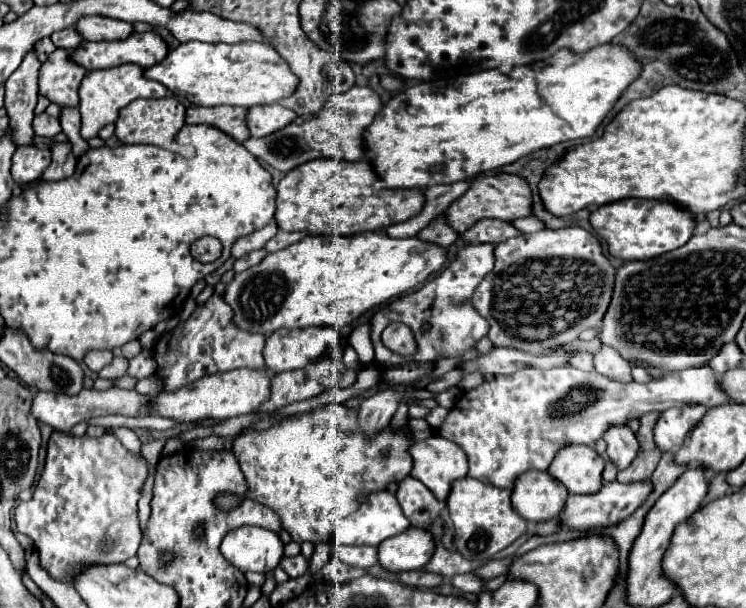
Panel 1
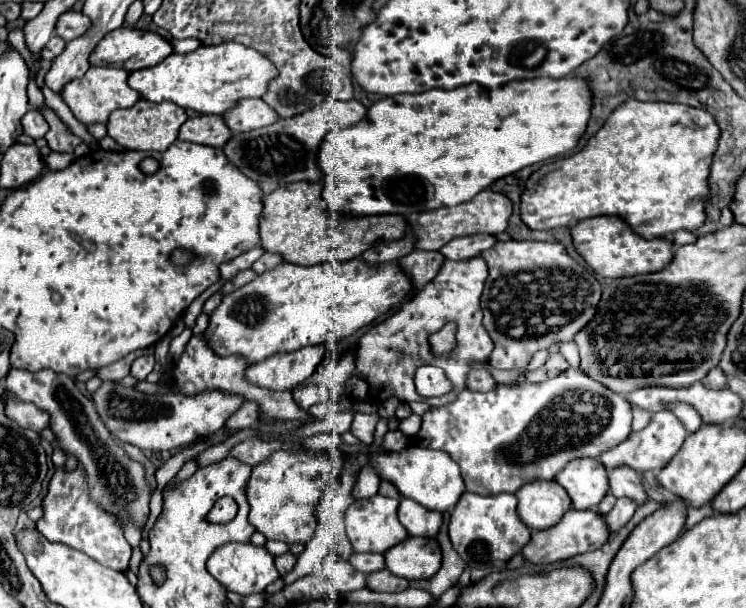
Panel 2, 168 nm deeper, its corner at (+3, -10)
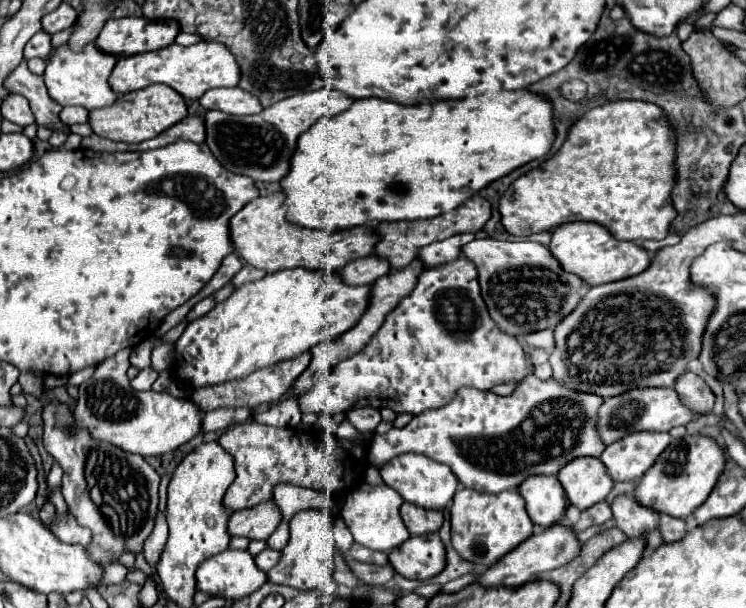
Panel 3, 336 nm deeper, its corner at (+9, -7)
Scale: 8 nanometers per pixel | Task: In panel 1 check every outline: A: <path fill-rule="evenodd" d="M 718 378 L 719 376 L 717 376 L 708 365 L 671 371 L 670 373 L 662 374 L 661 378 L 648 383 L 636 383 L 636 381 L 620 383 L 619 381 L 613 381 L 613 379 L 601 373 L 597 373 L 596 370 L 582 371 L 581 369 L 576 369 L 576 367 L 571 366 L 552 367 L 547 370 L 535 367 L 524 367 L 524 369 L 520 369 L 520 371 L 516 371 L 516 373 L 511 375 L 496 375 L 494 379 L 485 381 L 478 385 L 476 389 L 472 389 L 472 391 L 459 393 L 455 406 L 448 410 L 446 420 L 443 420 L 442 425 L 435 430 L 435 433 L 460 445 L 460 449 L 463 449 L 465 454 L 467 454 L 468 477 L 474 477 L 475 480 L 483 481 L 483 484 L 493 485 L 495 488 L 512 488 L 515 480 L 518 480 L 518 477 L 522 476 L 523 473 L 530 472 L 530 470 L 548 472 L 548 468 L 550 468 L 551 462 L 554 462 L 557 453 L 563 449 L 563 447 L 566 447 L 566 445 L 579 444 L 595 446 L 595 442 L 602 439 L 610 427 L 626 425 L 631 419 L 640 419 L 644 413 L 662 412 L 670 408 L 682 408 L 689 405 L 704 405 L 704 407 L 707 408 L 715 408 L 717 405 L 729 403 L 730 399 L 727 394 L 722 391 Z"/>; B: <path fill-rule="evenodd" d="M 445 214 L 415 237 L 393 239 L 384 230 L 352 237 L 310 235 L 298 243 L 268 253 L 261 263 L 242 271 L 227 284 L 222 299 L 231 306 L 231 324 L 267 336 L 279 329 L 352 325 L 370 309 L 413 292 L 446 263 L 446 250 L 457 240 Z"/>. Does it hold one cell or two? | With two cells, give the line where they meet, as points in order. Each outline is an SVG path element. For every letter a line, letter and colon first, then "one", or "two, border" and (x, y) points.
A: one
B: two, border (415, 236), (421, 240), (438, 244), (445, 250)

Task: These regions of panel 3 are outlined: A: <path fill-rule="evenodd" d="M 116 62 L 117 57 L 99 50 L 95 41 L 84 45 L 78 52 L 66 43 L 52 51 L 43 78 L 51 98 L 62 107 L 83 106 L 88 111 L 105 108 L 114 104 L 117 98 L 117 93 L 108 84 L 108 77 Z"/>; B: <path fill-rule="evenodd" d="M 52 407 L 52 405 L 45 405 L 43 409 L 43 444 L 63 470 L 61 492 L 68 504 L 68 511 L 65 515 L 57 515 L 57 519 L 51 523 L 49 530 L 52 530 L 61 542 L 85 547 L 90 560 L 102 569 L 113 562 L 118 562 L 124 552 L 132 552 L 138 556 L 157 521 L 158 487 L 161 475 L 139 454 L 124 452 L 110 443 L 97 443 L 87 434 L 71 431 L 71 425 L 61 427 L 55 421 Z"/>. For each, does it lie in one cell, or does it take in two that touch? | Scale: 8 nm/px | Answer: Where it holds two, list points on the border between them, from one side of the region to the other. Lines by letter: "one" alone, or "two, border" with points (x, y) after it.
A: one
B: two, border (67, 513), (90, 531), (90, 540), (84, 546)

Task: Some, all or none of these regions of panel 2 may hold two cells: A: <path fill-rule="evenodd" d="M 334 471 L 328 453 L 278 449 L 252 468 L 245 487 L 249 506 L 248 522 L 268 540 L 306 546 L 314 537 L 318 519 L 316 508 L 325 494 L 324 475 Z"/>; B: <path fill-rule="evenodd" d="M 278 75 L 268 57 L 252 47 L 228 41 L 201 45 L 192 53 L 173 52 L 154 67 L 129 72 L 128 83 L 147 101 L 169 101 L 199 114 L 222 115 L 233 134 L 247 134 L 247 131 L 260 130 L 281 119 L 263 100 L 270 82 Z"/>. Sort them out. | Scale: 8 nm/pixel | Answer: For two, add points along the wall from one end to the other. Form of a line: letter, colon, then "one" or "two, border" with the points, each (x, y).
A: one
B: two, border (262, 99), (243, 99), (223, 116)

